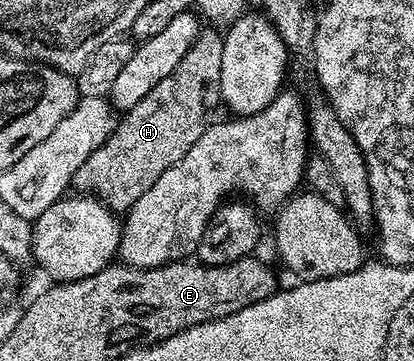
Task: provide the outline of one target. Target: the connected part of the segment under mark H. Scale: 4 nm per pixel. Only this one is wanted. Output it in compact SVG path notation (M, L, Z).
M210 26L201 29L178 68L160 80L134 108L121 115L110 137L86 158L86 162L72 177L72 186L77 193L95 194L113 213L125 213L167 168L173 167L194 146L209 125L211 112L222 100L220 84L224 39L221 31L216 30L219 29Z

